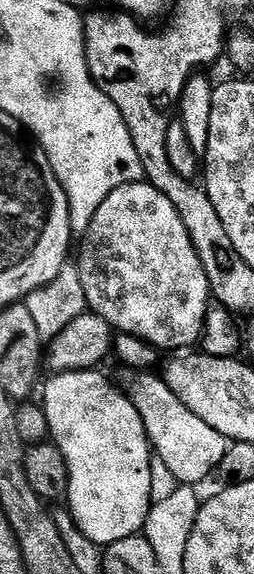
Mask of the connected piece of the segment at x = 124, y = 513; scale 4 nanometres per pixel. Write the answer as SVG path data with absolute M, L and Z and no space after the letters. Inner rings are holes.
M84 369L83 371L74 371L73 373L57 373L49 376L49 378L49 381L45 380L42 385L42 391L44 389L42 412L48 417L50 427L52 428L54 444L64 452L64 458L67 459L70 466L70 492L67 494L66 501L72 504L72 513L80 520L78 522L80 532L86 534L97 547L107 547L127 537L137 536L143 530L144 524L148 522L148 513L151 512L154 504L151 495L154 450L152 442L148 440L149 428L145 425L140 412L136 410L135 400L125 390L124 394L110 378L103 377L100 371L96 369Z

